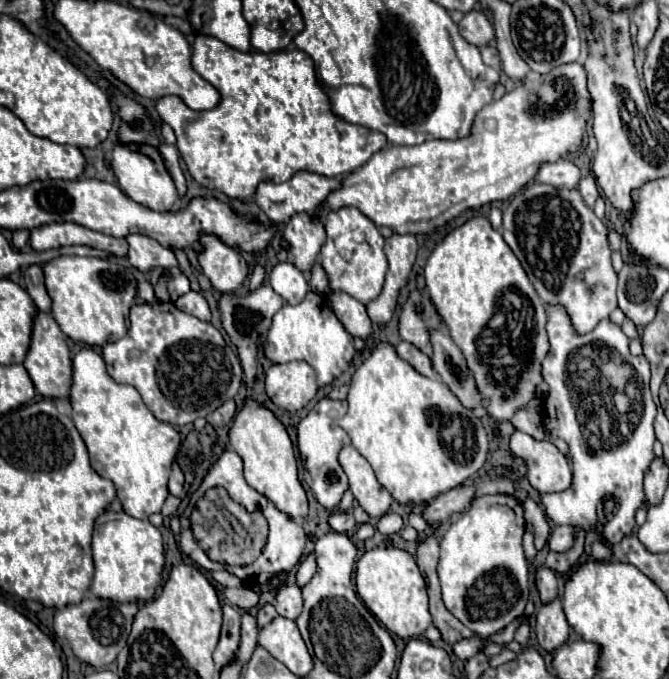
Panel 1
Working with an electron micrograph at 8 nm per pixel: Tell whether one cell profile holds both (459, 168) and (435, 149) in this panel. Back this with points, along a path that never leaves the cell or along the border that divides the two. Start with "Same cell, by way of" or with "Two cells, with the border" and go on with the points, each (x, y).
Same cell, by way of (454, 152)

